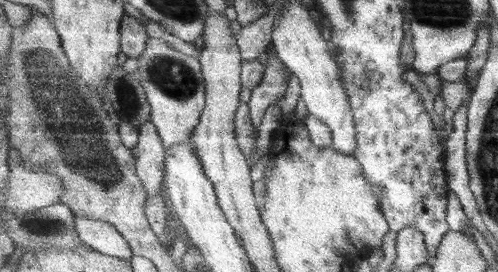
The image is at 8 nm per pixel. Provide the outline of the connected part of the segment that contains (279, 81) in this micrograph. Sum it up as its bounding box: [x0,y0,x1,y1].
[248,53,288,128]

